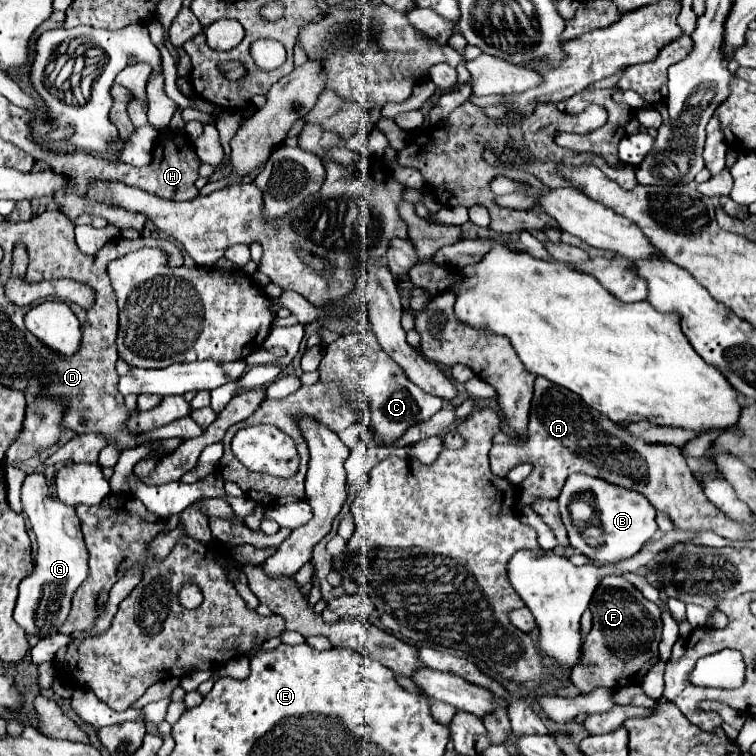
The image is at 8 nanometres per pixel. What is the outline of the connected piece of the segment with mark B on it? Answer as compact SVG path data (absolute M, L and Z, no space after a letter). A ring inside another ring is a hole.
M573 473L565 481L565 487L561 489L561 495L557 497L563 523L569 533L571 545L581 551L587 557L593 557L597 561L615 563L621 559L627 559L635 555L645 541L649 541L657 533L655 523L655 509L653 505L637 491L623 489L619 485L607 483L599 477L591 477L585 473ZM575 501L585 501L593 509L593 519L573 519L571 517L571 505ZM595 535L595 539L591 539ZM595 543L595 545L591 545Z

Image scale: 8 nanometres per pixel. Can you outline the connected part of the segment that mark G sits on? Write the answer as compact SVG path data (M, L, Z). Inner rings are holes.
M33 473L33 475L25 477L23 487L21 487L21 501L23 501L23 511L27 513L31 529L37 537L35 565L33 565L31 575L23 579L23 581L33 581L31 585L35 585L35 587L27 593L31 593L35 599L29 603L23 601L25 591L23 591L23 583L21 583L17 607L15 607L15 621L25 629L25 633L37 633L35 615L37 615L37 607L39 607L43 593L51 593L53 597L57 597L57 601L59 601L59 625L63 625L67 621L67 617L71 613L73 595L89 575L89 551L87 551L83 535L79 531L79 519L75 515L75 509L61 503L59 499L49 497L49 489L47 489L43 473Z

